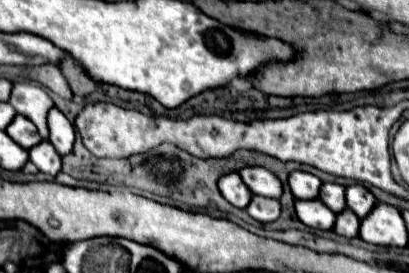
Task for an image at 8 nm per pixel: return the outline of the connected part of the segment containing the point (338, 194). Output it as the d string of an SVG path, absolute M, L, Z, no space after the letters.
M324 183L320 189L320 199L334 211L340 213L346 207L346 199L344 199L344 187L338 183Z

